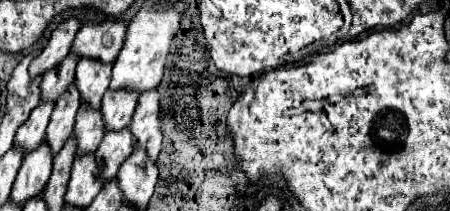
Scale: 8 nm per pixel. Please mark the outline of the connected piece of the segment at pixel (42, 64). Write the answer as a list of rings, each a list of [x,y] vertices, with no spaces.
[[[67,20],[67,22],[61,22],[47,46],[41,50],[41,54],[31,62],[31,68],[29,68],[29,74],[31,78],[41,78],[47,70],[53,70],[59,62],[65,60],[65,56],[69,54],[69,48],[71,48],[71,40],[75,38],[75,34],[79,32],[79,22],[77,20]]]

